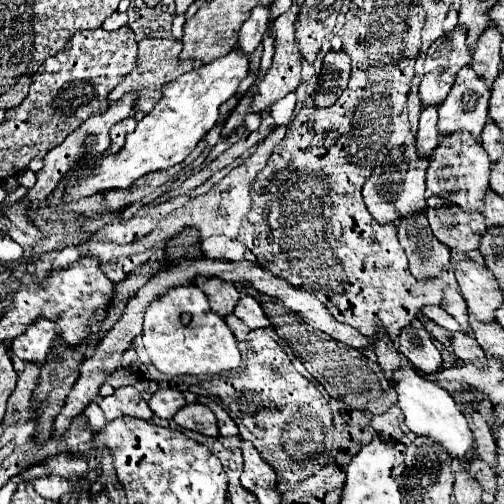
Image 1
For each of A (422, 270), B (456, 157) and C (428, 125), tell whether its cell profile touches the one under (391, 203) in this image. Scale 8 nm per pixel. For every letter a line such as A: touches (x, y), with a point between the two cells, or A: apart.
A: touches (408, 215)
B: touches (425, 172)
C: touches (420, 152)

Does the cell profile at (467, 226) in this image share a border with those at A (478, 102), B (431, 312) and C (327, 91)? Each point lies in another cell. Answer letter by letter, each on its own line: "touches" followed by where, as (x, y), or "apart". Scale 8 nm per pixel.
A: apart
B: apart
C: apart

